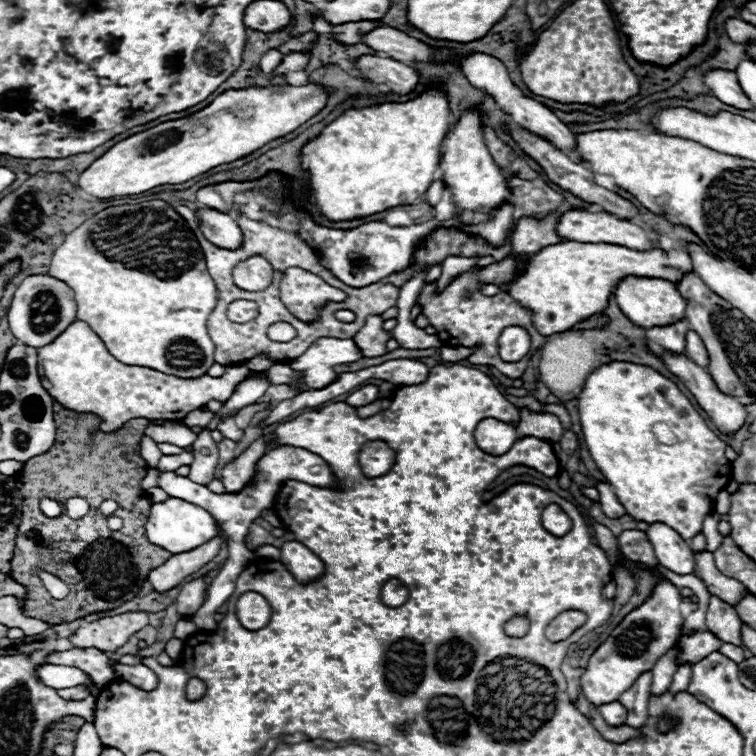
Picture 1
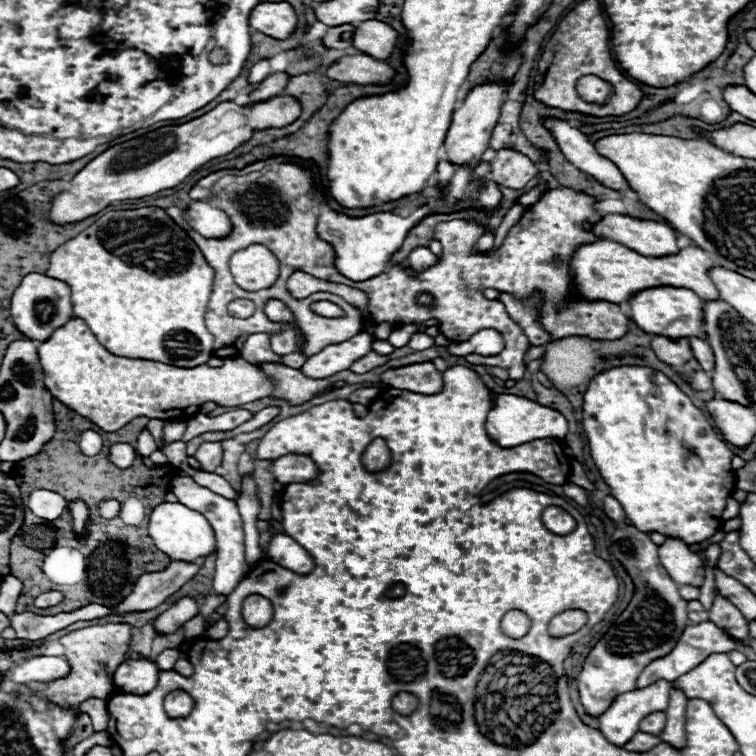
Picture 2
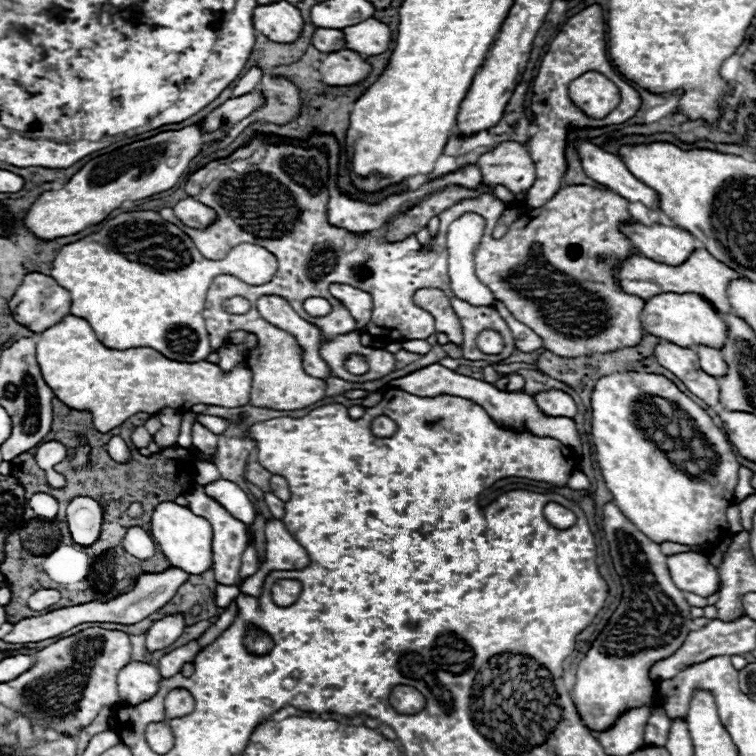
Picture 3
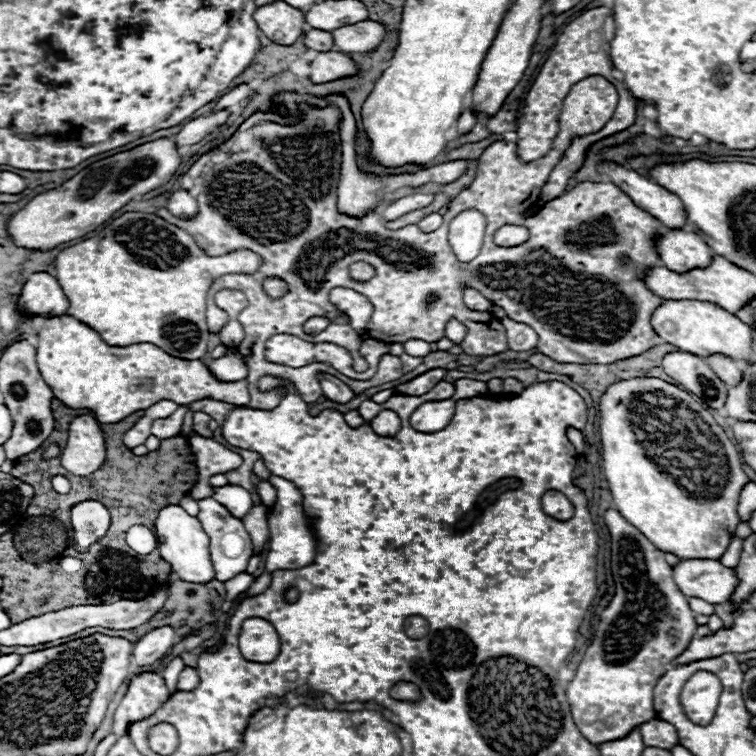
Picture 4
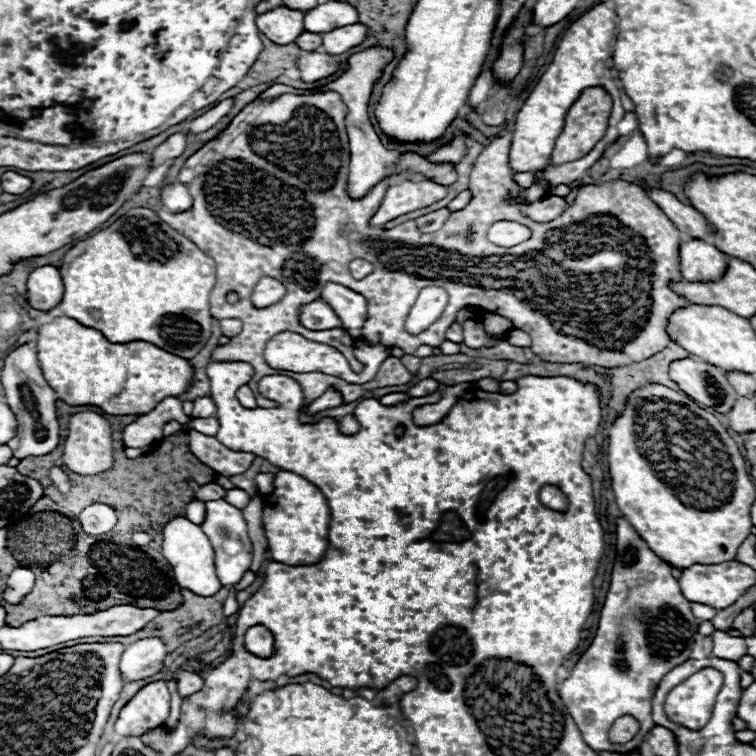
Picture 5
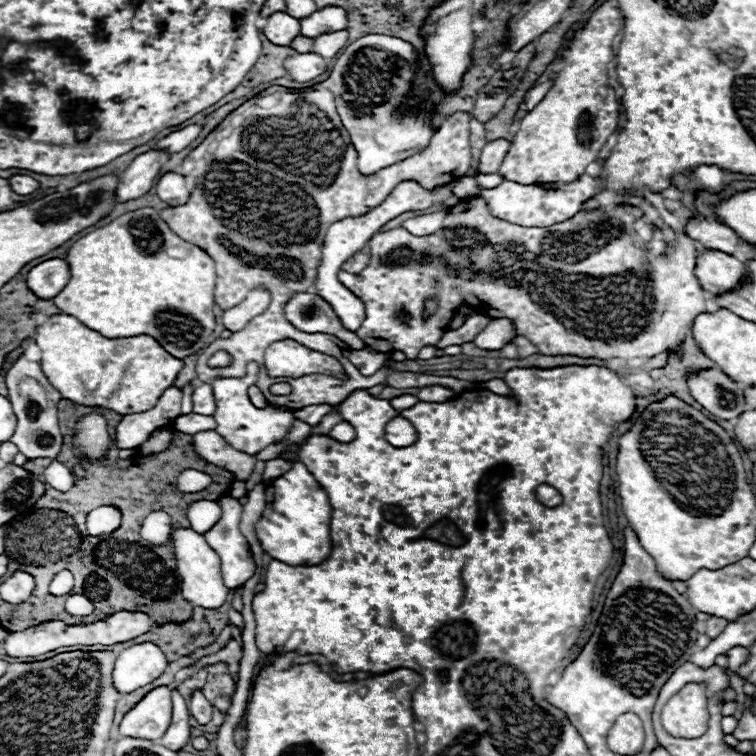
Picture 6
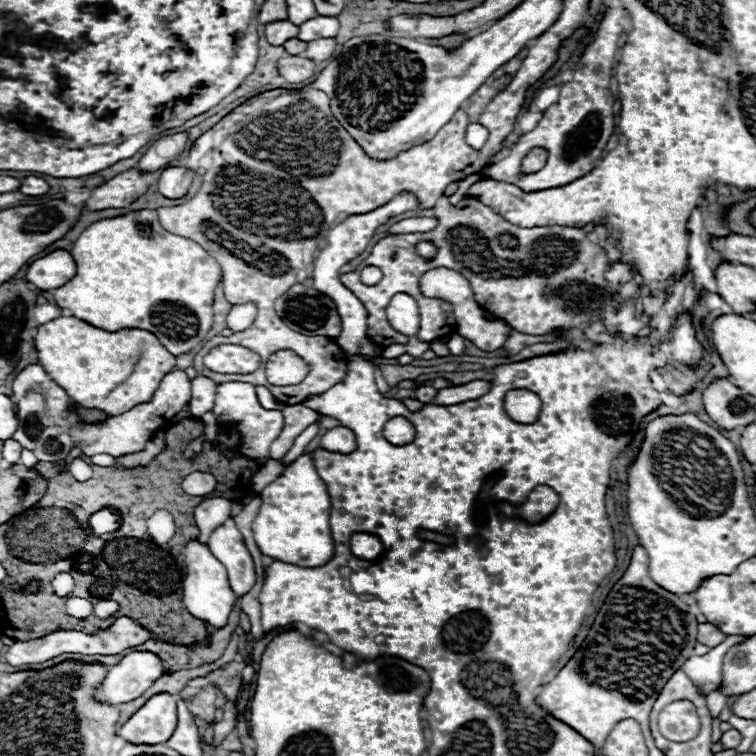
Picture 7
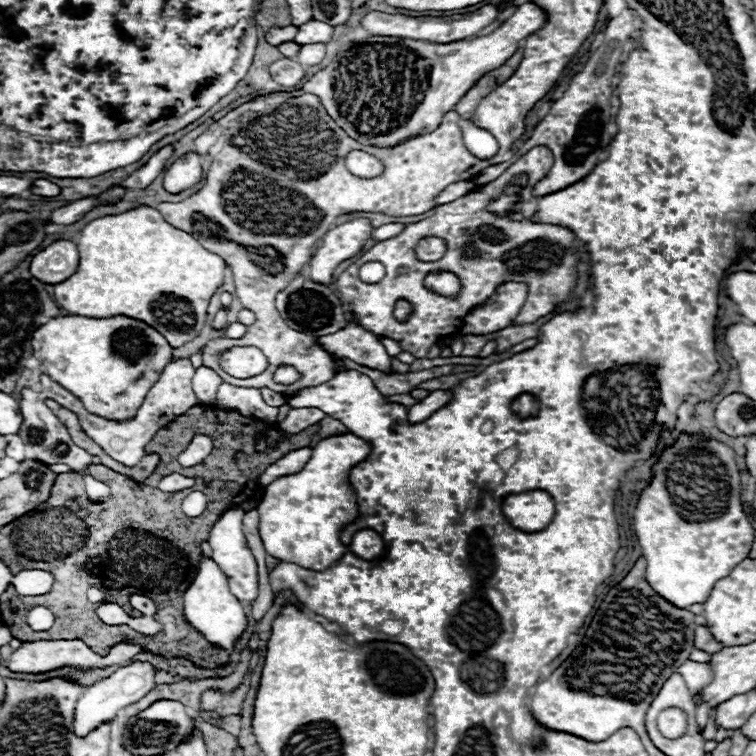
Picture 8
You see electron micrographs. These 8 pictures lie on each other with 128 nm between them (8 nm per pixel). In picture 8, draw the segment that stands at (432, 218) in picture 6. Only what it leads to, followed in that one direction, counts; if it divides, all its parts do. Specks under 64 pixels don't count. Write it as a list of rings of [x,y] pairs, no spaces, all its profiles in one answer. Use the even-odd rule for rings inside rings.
[[[384,224],[384,226],[380,226],[380,228],[374,228],[372,238],[374,238],[376,242],[382,242],[382,240],[388,240],[388,238],[400,234],[402,230],[404,230],[404,224]]]

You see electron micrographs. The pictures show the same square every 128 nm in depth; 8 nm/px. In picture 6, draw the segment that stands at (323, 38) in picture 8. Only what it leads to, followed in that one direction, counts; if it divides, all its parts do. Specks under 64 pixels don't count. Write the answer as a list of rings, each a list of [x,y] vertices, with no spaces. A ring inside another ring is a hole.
[[[328,6],[324,10],[316,10],[316,14],[300,20],[300,34],[306,38],[316,38],[320,34],[330,34],[344,30],[348,26],[348,16],[344,8]]]

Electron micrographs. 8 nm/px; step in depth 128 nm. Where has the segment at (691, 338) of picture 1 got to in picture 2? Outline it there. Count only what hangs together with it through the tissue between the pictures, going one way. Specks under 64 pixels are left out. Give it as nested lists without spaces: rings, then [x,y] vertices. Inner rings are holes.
[[[692,338],[690,340],[690,346],[692,346],[692,352],[696,354],[696,360],[700,362],[702,370],[712,372],[716,364],[714,364],[714,352],[712,352],[710,344],[704,342],[704,340],[700,340],[700,338]]]

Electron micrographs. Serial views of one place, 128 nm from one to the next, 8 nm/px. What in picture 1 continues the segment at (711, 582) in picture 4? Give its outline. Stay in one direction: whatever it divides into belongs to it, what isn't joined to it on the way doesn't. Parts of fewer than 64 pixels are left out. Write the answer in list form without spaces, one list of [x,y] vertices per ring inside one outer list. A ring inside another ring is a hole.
[[[656,522],[656,524],[650,524],[646,536],[652,542],[654,554],[664,568],[668,568],[676,574],[694,572],[694,568],[696,568],[694,552],[686,544],[686,540],[682,540],[682,536],[676,534],[676,530]]]

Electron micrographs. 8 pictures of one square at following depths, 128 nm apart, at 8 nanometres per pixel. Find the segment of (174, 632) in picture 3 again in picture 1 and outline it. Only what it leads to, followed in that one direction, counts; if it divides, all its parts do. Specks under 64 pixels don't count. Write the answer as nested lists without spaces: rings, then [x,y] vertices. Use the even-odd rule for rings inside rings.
[[[204,578],[192,580],[192,582],[184,584],[182,592],[178,594],[178,598],[176,598],[176,612],[180,616],[188,618],[188,616],[192,616],[204,604],[204,598],[206,598]]]

